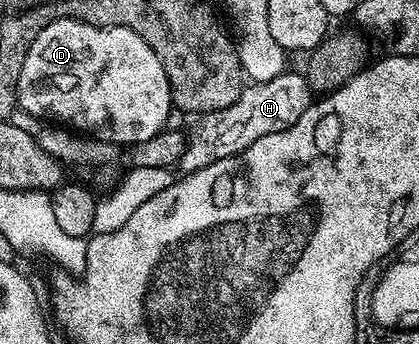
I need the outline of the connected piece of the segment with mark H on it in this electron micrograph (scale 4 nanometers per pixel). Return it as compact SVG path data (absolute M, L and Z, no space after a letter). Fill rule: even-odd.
M285 71L272 81L245 86L232 105L201 116L187 132L185 150L178 162L179 170L183 174L196 172L218 160L236 156L261 137L284 132L298 121L311 102L312 90L301 72Z

